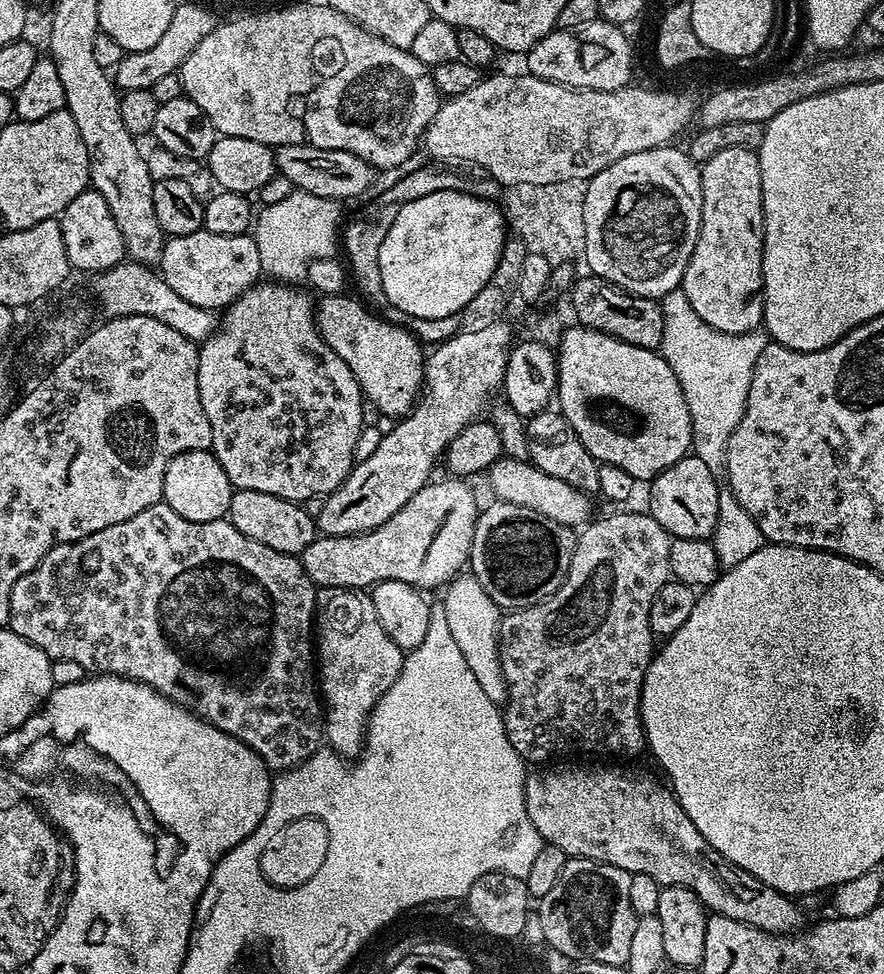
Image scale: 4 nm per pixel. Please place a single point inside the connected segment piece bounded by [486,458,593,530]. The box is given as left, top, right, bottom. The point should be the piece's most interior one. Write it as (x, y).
(518, 482)

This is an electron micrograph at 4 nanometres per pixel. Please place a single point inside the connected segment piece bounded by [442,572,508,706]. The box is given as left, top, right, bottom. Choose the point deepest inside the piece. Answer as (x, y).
(474, 619)

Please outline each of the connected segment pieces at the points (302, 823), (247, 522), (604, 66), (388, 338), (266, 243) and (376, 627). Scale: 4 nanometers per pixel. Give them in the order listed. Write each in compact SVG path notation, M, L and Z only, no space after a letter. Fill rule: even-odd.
M292 816L292 820L280 824L272 836L276 836L276 840L268 840L272 848L260 848L260 856L256 856L260 876L264 876L270 886L280 888L280 892L300 892L304 884L312 884L312 880L320 876L320 868L324 868L324 860L328 860L328 848L332 848L328 824L324 824L320 816L300 816L300 820Z
M238 488L230 498L227 519L242 534L246 534L246 538L254 538L254 542L262 542L262 546L270 546L270 550L299 554L318 535L313 513L308 513L304 508L307 507L295 500L278 498L274 494L262 494L262 490Z
M602 19L574 30L556 28L526 53L527 71L568 88L589 88L599 92L627 88L632 76L632 48L620 32L623 31L617 25L607 24Z
M341 294L338 296L320 296L315 305L316 329L320 336L350 366L354 378L358 382L360 391L369 405L372 404L384 416L391 418L403 418L412 411L422 392L422 381L424 379L424 366L426 352L413 332L402 328L398 324L390 323L383 315L377 314L371 307L365 306L355 295Z
M294 190L290 198L285 198L283 202L263 205L254 216L254 239L263 275L276 282L296 282L299 276L301 279L310 260L335 257L338 252L338 233L342 228L340 208L341 205L335 200L318 198L318 194L306 194L299 190Z
M320 588L317 591L316 610L314 613L314 656L318 661L318 692L322 697L322 708L324 711L324 734L327 747L331 748L333 752L345 758L352 758L363 749L364 737L368 726L368 716L374 710L376 703L382 698L382 694L386 694L386 690L390 690L390 686L394 686L394 682L404 665L405 655L404 649L399 648L390 639L390 634L386 634L386 630L382 630L382 625L378 622L378 614L374 614L374 602L367 591L358 588Z

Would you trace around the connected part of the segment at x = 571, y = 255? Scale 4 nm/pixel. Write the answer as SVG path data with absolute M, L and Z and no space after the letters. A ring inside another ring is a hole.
M559 180L546 186L530 182L507 185L502 199L507 227L525 243L529 252L542 254L553 266L579 261L586 246L584 199L587 189L583 180Z

